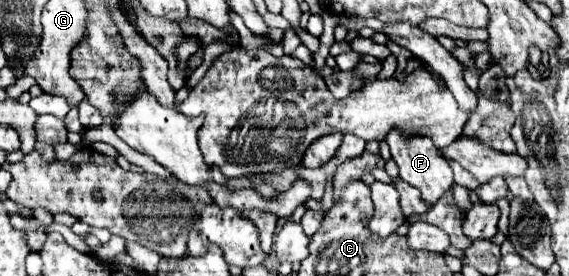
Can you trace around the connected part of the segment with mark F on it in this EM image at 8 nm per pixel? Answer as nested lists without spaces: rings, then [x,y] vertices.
[[[393,129],[393,133],[389,133],[387,137],[387,145],[391,147],[393,161],[399,167],[399,177],[409,185],[417,187],[421,191],[421,199],[427,205],[435,205],[443,197],[443,193],[451,189],[453,171],[429,137],[405,137],[403,133],[397,133],[397,129]]]

